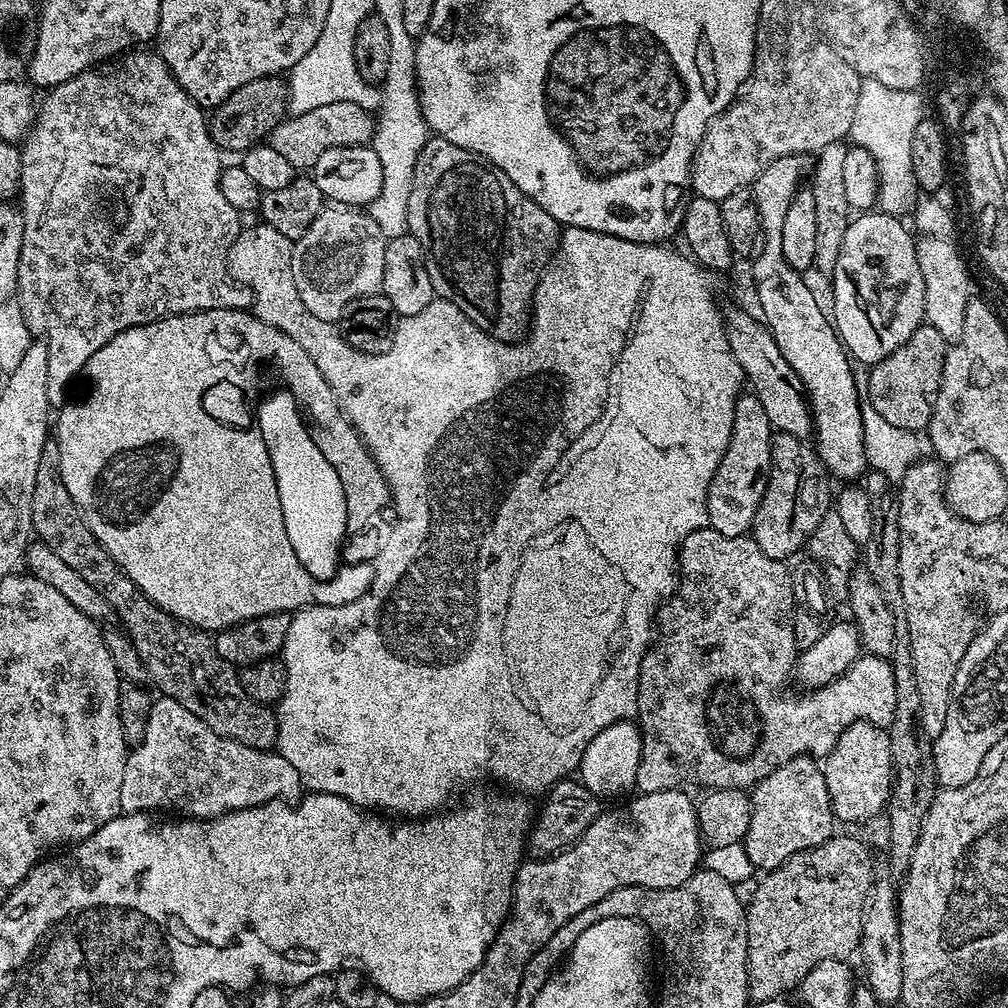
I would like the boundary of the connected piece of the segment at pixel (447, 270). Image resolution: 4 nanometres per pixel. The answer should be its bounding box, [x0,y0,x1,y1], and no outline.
[408,135,562,342]

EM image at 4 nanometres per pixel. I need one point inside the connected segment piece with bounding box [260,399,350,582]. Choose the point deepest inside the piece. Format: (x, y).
(314, 506)

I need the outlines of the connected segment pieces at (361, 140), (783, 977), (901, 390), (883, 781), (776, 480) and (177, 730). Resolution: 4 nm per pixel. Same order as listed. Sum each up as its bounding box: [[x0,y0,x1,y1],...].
[[268,102,375,172],[746,834,874,1001],[866,324,950,434],[822,720,892,824],[750,432,834,561],[120,695,302,820]]

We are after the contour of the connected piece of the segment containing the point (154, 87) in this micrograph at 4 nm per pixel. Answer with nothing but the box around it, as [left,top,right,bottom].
[17,50,253,406]

